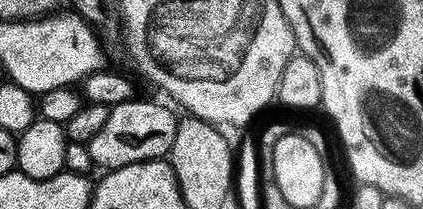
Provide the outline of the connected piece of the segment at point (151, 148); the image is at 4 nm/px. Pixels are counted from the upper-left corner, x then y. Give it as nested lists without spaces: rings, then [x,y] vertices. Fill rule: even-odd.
[[[134,97],[125,103],[111,107],[109,121],[105,121],[101,133],[87,144],[91,162],[96,168],[114,169],[144,163],[150,159],[162,159],[168,154],[175,140],[177,118],[167,107],[159,103],[146,103],[140,97]]]

